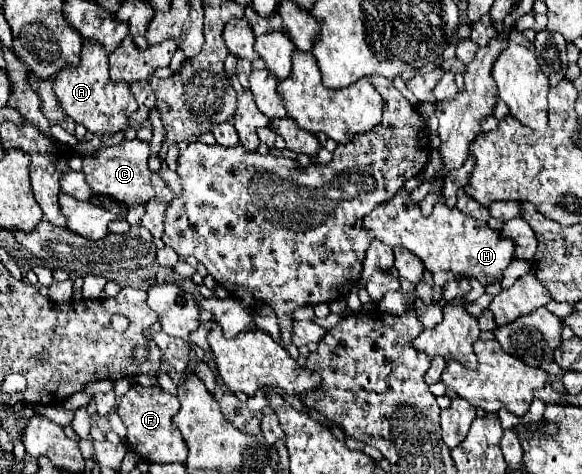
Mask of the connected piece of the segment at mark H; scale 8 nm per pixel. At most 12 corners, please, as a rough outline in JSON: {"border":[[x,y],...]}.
{"border":[[406,191],[364,217],[442,287],[502,281],[514,241],[450,209],[424,217]]}

